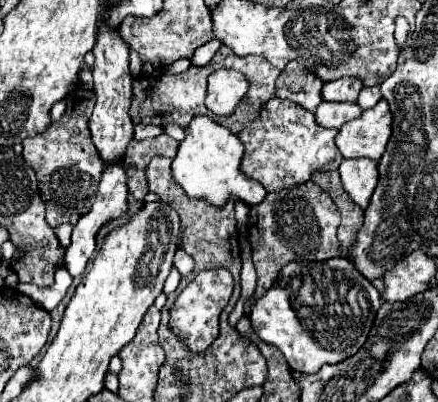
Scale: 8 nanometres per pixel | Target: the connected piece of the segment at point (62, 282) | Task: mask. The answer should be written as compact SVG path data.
M64 264L56 266L56 280L52 286L48 288L38 288L38 286L28 283L18 283L16 290L34 300L38 306L42 306L44 310L54 310L60 300L64 298L64 294L68 292L72 284L72 276L68 274L68 270L64 268Z

